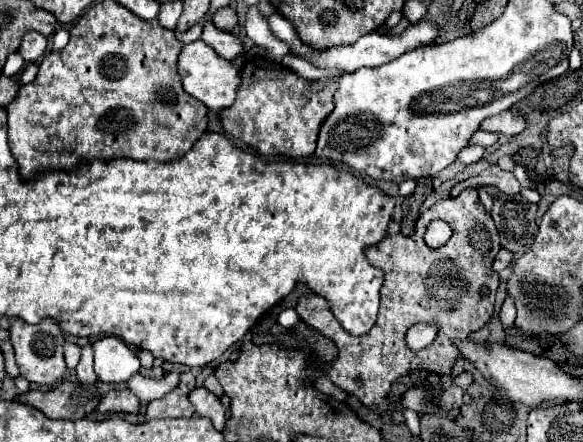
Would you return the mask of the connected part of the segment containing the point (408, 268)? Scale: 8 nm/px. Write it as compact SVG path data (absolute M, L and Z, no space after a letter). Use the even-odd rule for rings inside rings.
M465 189L459 197L443 199L423 211L411 235L387 235L379 243L365 247L369 263L381 267L385 273L385 283L380 290L379 317L369 333L361 337L349 335L333 317L329 301L321 295L303 297L295 307L307 325L323 335L337 335L337 341L341 341L335 363L321 371L325 371L337 387L357 395L363 405L377 407L379 413L391 407L385 399L391 383L409 373L409 369L451 373L457 359L457 347L451 341L469 337L469 333L481 329L493 315L499 275L491 269L491 263L497 251L499 235L495 223L477 199L475 189ZM433 219L441 219L453 229L451 239L439 249L431 249L423 241L423 233ZM423 321L437 323L439 333L431 347L411 351L405 345L405 331L413 323Z

